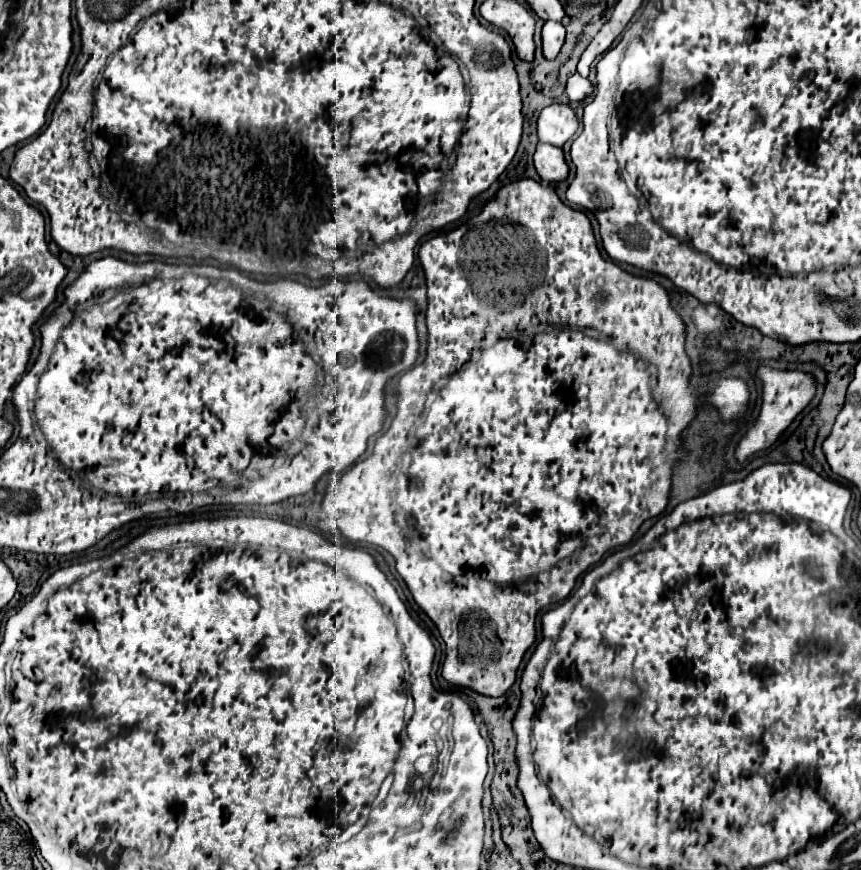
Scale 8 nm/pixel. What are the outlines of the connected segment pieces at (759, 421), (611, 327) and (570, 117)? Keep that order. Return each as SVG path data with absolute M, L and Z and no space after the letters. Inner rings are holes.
M759 366L757 378L763 384L763 402L759 416L751 424L751 428L743 434L735 448L735 460L745 462L751 454L759 450L767 450L769 446L775 444L775 440L789 428L789 424L795 420L797 414L801 414L813 400L815 390L817 390L817 380L801 370L773 370L769 366Z
M523 178L519 182L501 186L495 198L487 200L477 216L473 216L471 220L467 220L465 224L449 232L447 236L435 236L427 240L419 250L419 258L425 270L427 290L429 290L427 292L429 296L427 358L425 362L408 370L400 377L396 391L397 416L391 422L389 430L377 440L373 454L357 462L353 468L349 468L343 474L331 474L327 496L323 500L323 510L327 514L327 520L333 526L337 526L341 532L345 528L347 530L363 528L363 536L359 536L361 542L381 546L395 558L397 572L405 580L413 600L433 620L443 642L447 644L447 658L441 670L441 676L445 678L445 682L453 686L471 688L485 696L501 696L515 682L517 668L523 660L523 654L535 642L537 612L541 608L549 608L555 602L565 600L569 592L573 590L575 580L581 572L597 564L603 558L603 554L611 550L613 546L617 548L617 546L631 543L641 522L665 510L669 490L671 490L673 468L677 460L685 454L680 448L681 434L695 419L698 406L705 404L717 406L725 420L737 418L745 412L745 406L749 400L749 388L743 380L715 380L703 388L694 390L690 388L691 362L687 354L683 352L685 324L681 316L671 308L667 292L657 282L639 278L639 276L631 276L629 272L615 266L613 262L603 260L597 248L595 236L593 236L589 218L583 212L573 210L567 204L563 204L559 196L555 194L555 190L548 184L535 182L531 178ZM545 322L549 324L553 322L553 326L559 330L539 332L541 330L539 326L545 326ZM581 330L589 330L589 332L593 330L595 334L589 338ZM399 504L407 508L407 514ZM463 572L475 572L477 576L483 576L485 580L489 580L487 588L491 588L491 592L487 592L487 604L483 604L483 608L493 608L493 610L483 612L481 606L475 606L475 598L465 598L463 588L459 588L459 584L451 580L451 576L459 576Z
M551 104L541 110L537 118L539 142L563 146L579 128L577 116L569 104Z

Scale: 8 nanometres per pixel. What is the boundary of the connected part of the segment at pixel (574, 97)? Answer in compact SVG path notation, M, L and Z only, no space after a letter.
M573 74L567 80L567 90L565 92L567 92L571 102L581 102L581 100L585 100L593 92L593 84L587 78L583 78L579 74Z

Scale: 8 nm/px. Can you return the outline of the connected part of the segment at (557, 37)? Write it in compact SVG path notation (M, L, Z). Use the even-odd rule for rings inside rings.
M545 22L541 30L541 44L543 44L543 56L547 60L553 60L565 40L565 28L559 22Z

